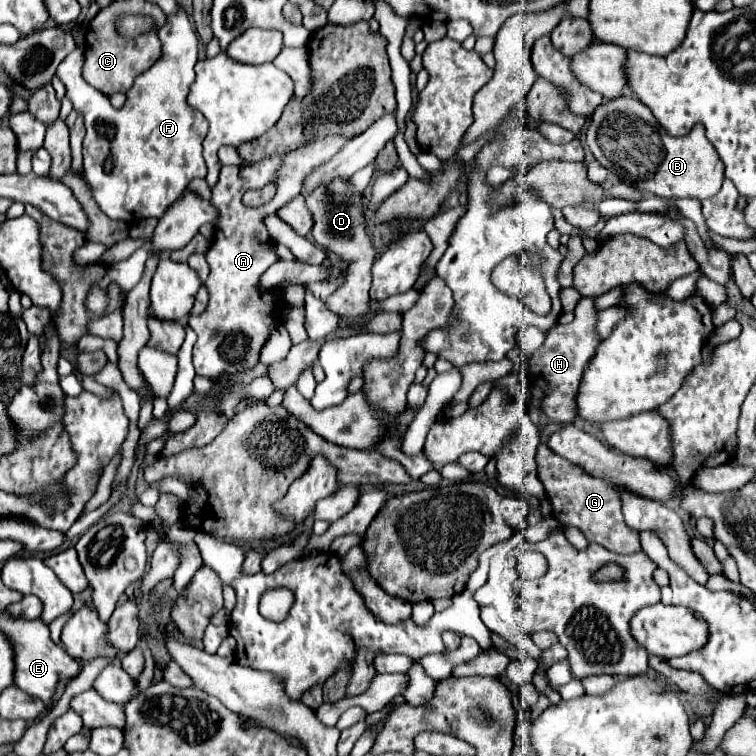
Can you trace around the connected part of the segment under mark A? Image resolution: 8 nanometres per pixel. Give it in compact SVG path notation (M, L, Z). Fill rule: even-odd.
M333 135L287 155L273 155L251 167L221 167L219 181L211 189L211 203L219 217L215 223L213 243L205 255L211 267L205 281L209 303L201 315L187 319L189 327L197 333L197 343L193 347L193 365L197 375L217 383L221 377L245 373L261 363L261 349L279 323L277 309L283 301L281 291L261 287L261 275L279 261L277 247L269 239L269 231L265 231L265 215L277 213L285 203L297 197L301 193L303 179L325 159L331 159L345 143L347 139ZM269 183L275 183L277 187L277 193L269 203L257 209L241 203L245 191L261 189Z

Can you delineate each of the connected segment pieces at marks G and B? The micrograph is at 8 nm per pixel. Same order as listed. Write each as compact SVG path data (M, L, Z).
M547 445L537 447L537 465L539 465L539 479L545 487L545 493L553 505L553 515L565 525L565 527L577 527L583 531L587 541L595 541L603 545L605 549L621 555L637 553L639 547L639 535L637 531L629 529L623 521L621 513L621 499L609 487L603 479L587 475L581 467L575 463L569 463L567 459L561 459L555 455Z
M621 95L613 101L601 103L591 115L585 141L593 157L607 171L641 193L651 193L665 199L695 197L703 201L713 197L723 185L723 163L715 147L707 141L705 127L697 123L689 135L671 137L657 123L649 107L635 97Z

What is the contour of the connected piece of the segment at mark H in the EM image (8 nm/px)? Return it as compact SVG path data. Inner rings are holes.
M583 297L575 307L573 323L553 327L547 333L545 343L537 351L533 351L529 359L529 371L535 377L535 383L541 387L541 391L545 391L545 399L541 401L541 411L549 419L555 419L557 423L575 423L577 387L587 361L593 357L595 347L601 341L595 335L595 313L597 311L593 307L593 299Z

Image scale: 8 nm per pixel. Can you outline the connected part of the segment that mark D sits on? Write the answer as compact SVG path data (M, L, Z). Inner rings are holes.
M335 181L329 189L317 189L305 197L307 209L313 213L313 239L327 251L337 253L349 265L349 277L343 287L339 287L329 299L327 307L339 313L341 323L351 325L367 317L369 313L369 287L371 287L371 267L373 267L373 245L365 233L363 201L353 201L349 195L347 181Z

